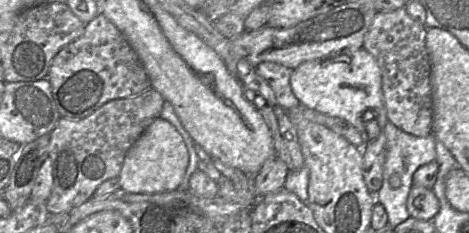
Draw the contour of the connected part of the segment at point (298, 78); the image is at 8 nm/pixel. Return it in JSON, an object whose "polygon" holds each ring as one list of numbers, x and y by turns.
{"polygon":[[346,48,316,60,305,61,292,70,290,85,301,104,348,121,359,130,365,144,369,138,364,126,359,123,359,115,367,118,377,114,378,125,383,130,389,121,380,67,374,56,364,48]]}

